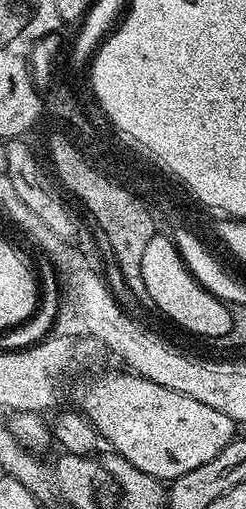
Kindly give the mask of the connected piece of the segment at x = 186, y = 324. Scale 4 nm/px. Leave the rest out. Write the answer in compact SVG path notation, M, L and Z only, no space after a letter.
M155 233L143 252L143 285L149 290L148 302L154 303L173 323L181 323L185 331L193 335L206 335L213 341L220 341L227 334L230 326L230 308L221 307L214 292L198 283L196 277L190 274L177 245L169 235Z

